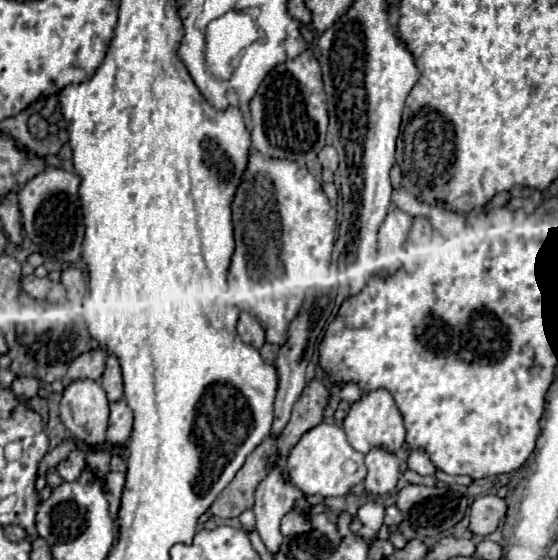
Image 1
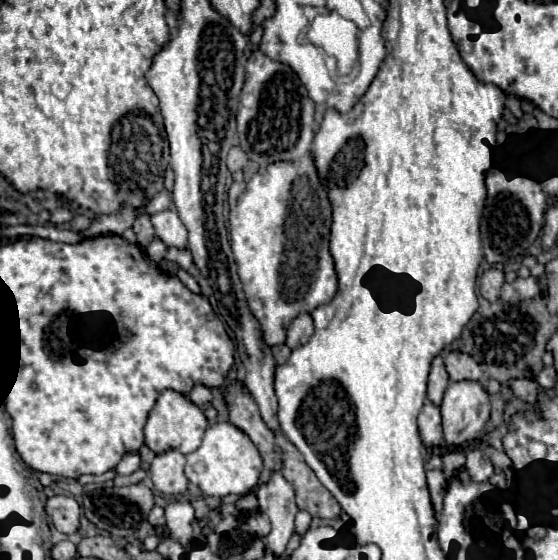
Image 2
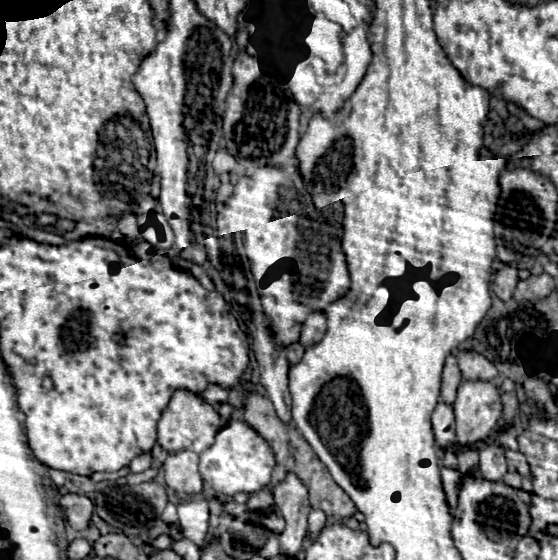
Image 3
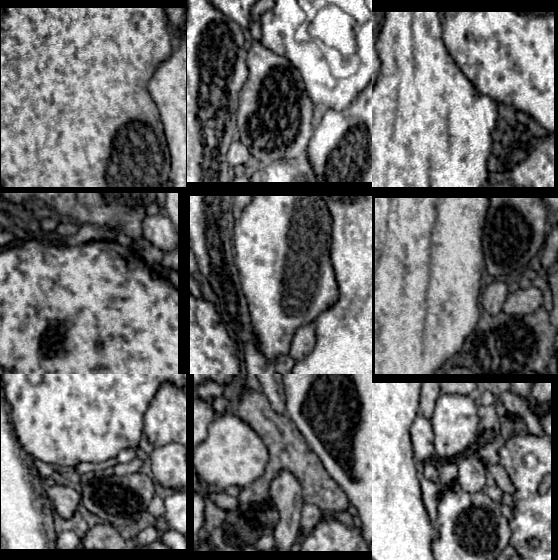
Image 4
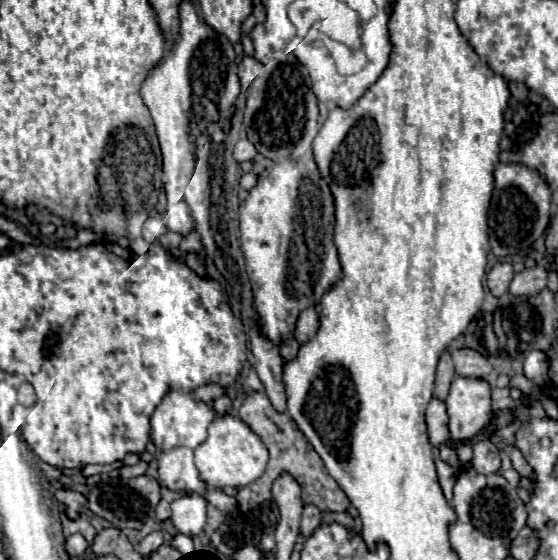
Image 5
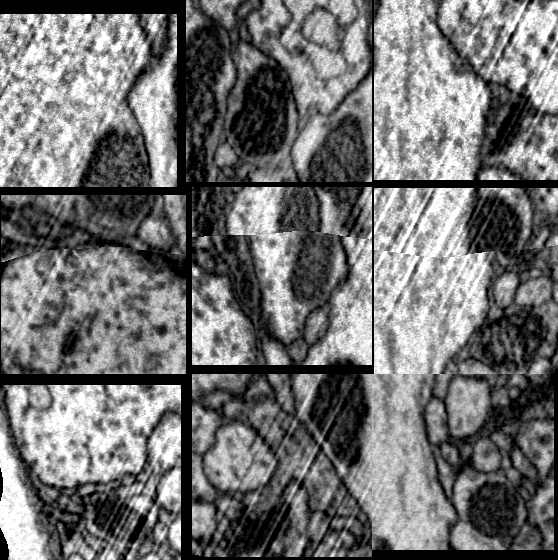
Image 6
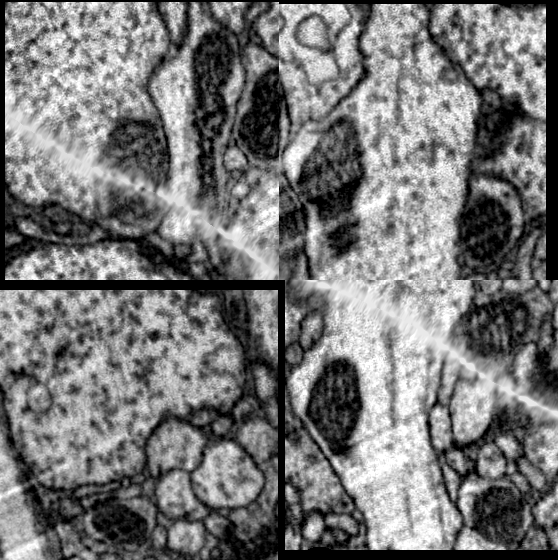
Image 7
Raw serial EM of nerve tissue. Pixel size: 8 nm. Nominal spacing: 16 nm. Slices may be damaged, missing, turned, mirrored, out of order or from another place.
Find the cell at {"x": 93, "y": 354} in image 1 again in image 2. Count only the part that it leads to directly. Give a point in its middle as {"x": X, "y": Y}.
{"x": 460, "y": 367}

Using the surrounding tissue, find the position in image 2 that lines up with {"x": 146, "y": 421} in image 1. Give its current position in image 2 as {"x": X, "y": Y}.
{"x": 404, "y": 420}

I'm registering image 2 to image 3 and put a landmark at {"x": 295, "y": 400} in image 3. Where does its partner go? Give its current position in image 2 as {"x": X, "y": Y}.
{"x": 281, "y": 402}

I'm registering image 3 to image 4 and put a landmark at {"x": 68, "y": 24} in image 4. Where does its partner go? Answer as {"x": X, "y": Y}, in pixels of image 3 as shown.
{"x": 54, "y": 19}

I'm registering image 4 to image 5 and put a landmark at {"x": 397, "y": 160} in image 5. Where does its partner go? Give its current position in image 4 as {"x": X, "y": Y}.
{"x": 384, "y": 180}

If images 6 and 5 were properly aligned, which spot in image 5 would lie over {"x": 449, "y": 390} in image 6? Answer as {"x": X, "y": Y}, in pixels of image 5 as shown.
{"x": 450, "y": 393}

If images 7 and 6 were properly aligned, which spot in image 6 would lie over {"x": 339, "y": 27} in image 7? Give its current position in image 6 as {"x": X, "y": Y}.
{"x": 346, "y": 22}

